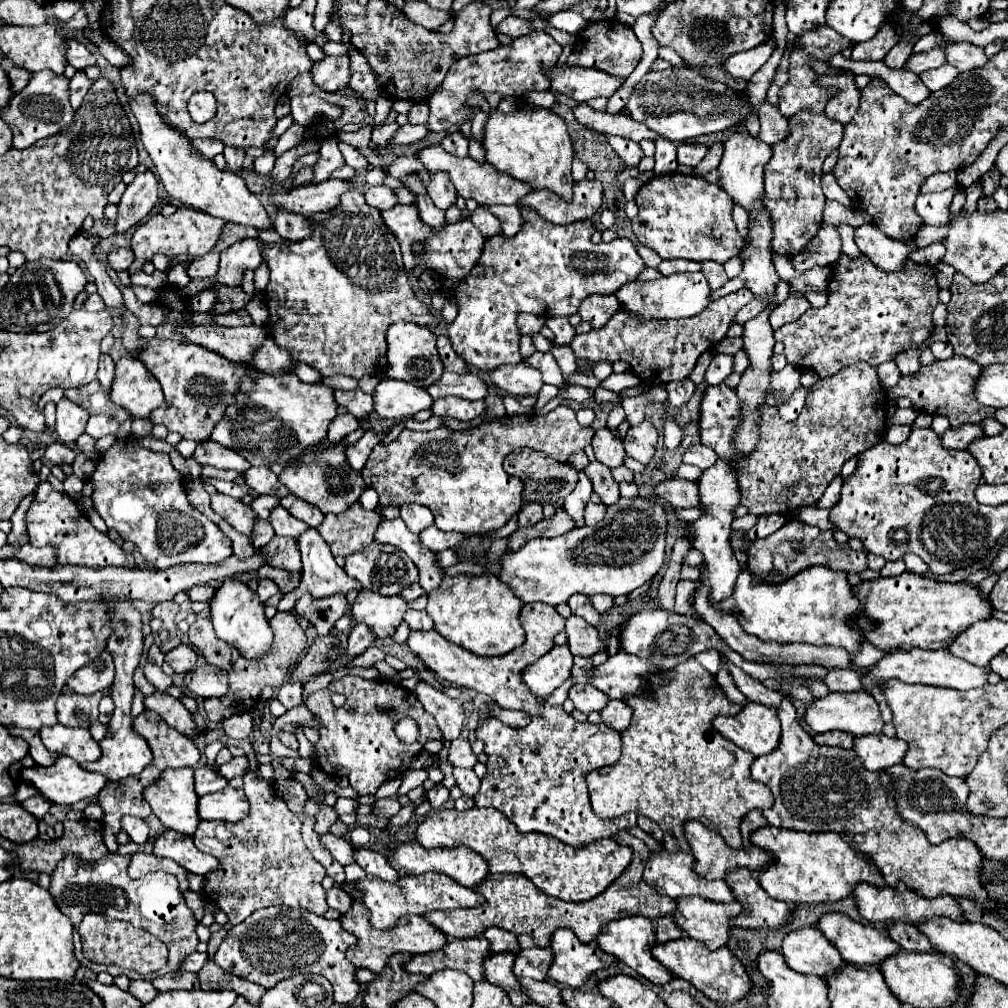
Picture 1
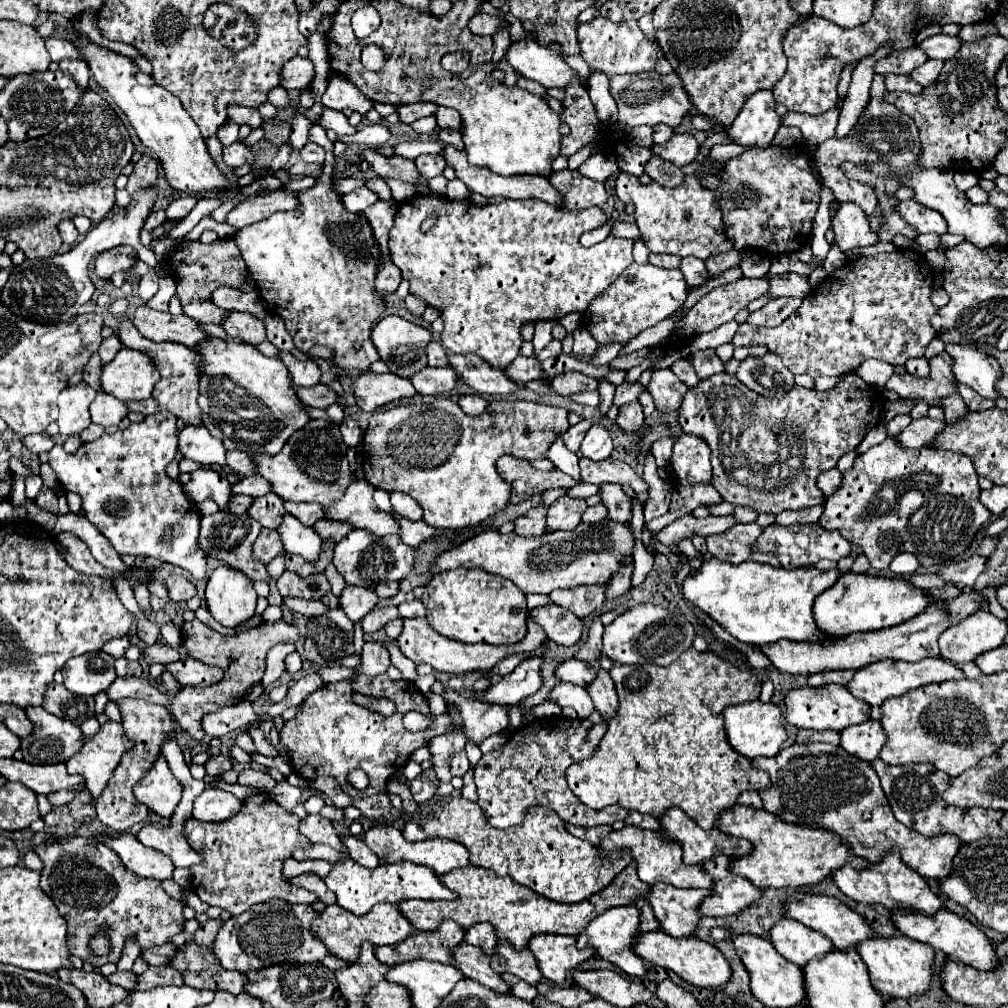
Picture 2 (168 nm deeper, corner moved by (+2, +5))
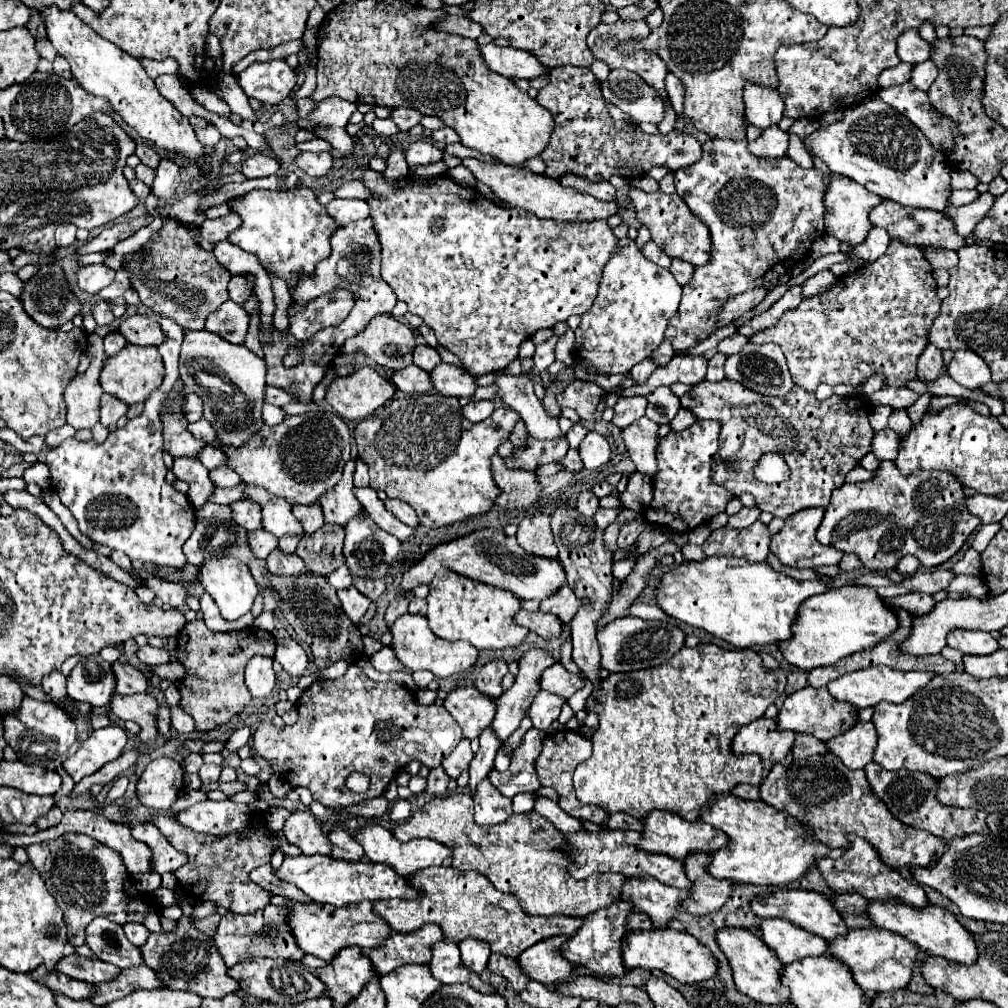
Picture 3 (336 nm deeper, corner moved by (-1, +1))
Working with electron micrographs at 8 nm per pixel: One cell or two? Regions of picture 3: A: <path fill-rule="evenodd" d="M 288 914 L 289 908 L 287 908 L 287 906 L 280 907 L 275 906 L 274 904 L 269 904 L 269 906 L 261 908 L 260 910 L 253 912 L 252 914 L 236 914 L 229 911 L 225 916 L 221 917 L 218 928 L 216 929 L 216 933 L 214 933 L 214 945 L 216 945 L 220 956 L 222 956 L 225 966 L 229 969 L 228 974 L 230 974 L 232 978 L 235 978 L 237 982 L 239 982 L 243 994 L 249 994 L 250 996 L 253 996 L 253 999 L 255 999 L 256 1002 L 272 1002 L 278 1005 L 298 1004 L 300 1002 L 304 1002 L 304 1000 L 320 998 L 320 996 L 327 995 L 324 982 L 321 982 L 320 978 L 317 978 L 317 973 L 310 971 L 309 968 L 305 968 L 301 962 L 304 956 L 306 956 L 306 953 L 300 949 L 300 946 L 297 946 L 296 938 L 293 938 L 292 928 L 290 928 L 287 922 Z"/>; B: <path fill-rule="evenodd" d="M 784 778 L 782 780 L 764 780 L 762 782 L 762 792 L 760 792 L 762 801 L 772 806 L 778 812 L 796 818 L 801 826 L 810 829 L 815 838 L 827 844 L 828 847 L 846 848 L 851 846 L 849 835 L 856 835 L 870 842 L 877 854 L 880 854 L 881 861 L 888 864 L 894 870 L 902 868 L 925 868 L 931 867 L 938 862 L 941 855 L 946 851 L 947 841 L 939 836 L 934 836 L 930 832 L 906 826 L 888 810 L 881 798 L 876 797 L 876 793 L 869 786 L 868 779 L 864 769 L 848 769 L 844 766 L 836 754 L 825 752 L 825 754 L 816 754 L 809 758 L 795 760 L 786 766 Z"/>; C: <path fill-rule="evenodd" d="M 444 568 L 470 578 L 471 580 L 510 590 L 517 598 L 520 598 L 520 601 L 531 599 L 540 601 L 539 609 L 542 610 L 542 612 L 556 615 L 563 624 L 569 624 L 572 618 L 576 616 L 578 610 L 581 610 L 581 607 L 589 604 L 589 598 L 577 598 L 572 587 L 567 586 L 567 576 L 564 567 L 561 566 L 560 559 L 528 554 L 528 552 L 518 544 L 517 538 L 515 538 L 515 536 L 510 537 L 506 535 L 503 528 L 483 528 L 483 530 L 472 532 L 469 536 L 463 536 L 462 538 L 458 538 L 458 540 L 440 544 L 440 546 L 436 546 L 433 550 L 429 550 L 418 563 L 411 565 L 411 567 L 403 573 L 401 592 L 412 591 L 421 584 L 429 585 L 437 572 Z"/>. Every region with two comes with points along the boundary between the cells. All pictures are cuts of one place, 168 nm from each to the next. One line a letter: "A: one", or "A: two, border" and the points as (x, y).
A: two, border (300, 961), (272, 957), (253, 957), (238, 962), (229, 969)
B: one
C: two, border (566, 585), (562, 585), (554, 593), (540, 601)

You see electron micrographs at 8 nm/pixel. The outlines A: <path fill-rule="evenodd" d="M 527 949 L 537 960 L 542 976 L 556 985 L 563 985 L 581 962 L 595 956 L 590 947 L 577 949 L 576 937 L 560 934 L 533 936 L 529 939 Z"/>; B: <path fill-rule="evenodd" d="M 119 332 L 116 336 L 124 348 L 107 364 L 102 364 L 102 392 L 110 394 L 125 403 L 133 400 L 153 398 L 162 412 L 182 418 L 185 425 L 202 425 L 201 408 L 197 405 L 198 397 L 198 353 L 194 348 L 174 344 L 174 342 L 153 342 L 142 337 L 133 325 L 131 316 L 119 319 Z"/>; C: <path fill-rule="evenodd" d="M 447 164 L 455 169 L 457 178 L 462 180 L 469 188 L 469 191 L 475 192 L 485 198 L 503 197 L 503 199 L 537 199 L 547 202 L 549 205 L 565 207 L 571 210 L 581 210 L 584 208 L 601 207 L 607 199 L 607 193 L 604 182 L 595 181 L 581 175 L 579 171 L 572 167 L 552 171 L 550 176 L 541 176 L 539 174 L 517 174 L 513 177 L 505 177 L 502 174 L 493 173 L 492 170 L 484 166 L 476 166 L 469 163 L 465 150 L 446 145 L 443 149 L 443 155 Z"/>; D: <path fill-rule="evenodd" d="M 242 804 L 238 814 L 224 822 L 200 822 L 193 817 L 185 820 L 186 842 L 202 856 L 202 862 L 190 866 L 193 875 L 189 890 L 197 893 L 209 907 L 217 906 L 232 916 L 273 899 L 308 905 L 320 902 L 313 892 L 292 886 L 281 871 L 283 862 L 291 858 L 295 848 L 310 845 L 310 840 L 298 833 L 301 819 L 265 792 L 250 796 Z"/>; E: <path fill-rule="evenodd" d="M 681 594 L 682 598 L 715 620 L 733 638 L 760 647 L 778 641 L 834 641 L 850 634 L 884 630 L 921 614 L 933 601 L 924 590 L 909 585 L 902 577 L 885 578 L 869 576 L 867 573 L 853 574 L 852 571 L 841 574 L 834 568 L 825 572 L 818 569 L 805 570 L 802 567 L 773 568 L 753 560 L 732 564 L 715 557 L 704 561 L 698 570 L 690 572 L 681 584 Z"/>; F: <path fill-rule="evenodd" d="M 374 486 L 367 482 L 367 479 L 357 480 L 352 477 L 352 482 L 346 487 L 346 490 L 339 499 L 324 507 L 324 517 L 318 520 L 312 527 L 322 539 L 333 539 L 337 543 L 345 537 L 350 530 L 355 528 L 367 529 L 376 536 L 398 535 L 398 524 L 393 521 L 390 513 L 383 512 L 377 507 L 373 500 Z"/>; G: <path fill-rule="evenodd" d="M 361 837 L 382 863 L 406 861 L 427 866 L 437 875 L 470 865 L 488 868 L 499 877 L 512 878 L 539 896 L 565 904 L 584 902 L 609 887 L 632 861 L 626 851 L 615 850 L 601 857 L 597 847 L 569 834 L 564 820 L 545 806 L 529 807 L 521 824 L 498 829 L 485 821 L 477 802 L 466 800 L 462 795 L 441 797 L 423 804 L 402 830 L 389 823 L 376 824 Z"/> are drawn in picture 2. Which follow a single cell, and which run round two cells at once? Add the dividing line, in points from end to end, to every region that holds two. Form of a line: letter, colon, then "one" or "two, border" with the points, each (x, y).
A: one
B: two, border (124, 347), (144, 352), (154, 363), (159, 377), (152, 389), (152, 395)
C: two, border (548, 177), (548, 181), (562, 196), (564, 206)
D: one
E: two, border (840, 573), (837, 579), (814, 599), (812, 604), (814, 624), (823, 635), (821, 640)
F: two, border (323, 517), (333, 521), (345, 522), (353, 529)
G: two, border (401, 830), (400, 833), (409, 841), (435, 837), (457, 841), (468, 852), (470, 864)

